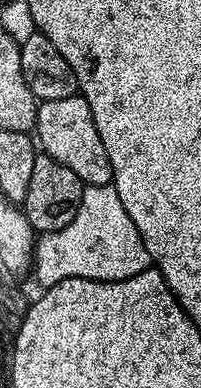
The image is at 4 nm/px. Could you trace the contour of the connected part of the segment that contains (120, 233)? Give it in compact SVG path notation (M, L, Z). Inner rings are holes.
M112 185L83 186L80 197L80 209L76 209L76 217L64 225L64 229L47 231L37 236L34 244L34 261L32 275L42 282L43 288L56 285L69 279L99 279L105 283L124 281L128 277L136 277L136 273L151 270L152 260L148 249L144 249L144 241L132 221L124 205L120 201L120 193Z

